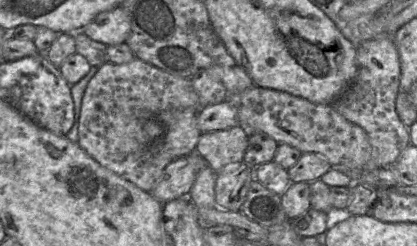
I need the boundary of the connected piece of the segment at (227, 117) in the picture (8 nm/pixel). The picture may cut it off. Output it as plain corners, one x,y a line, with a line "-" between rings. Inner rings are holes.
229,101
201,107
198,127
202,133
229,129
239,124
236,107

